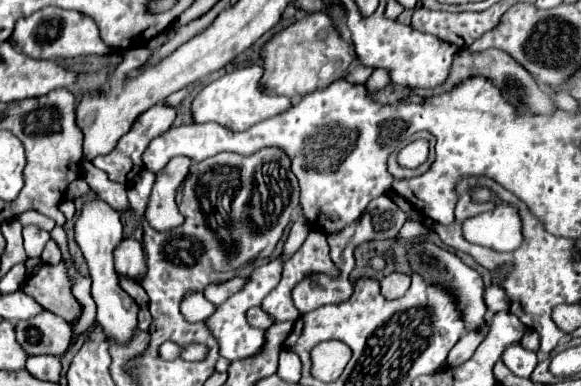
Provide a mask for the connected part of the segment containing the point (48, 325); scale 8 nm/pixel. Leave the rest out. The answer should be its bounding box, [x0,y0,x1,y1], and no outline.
[16,310,74,356]

